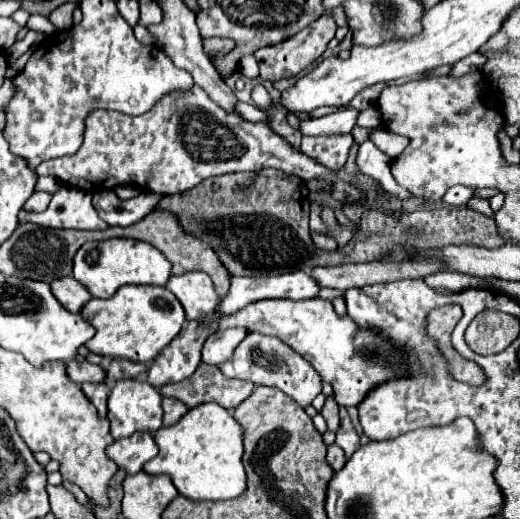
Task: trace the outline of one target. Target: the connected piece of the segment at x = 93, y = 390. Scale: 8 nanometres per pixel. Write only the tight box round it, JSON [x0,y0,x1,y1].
[83,383,111,417]

